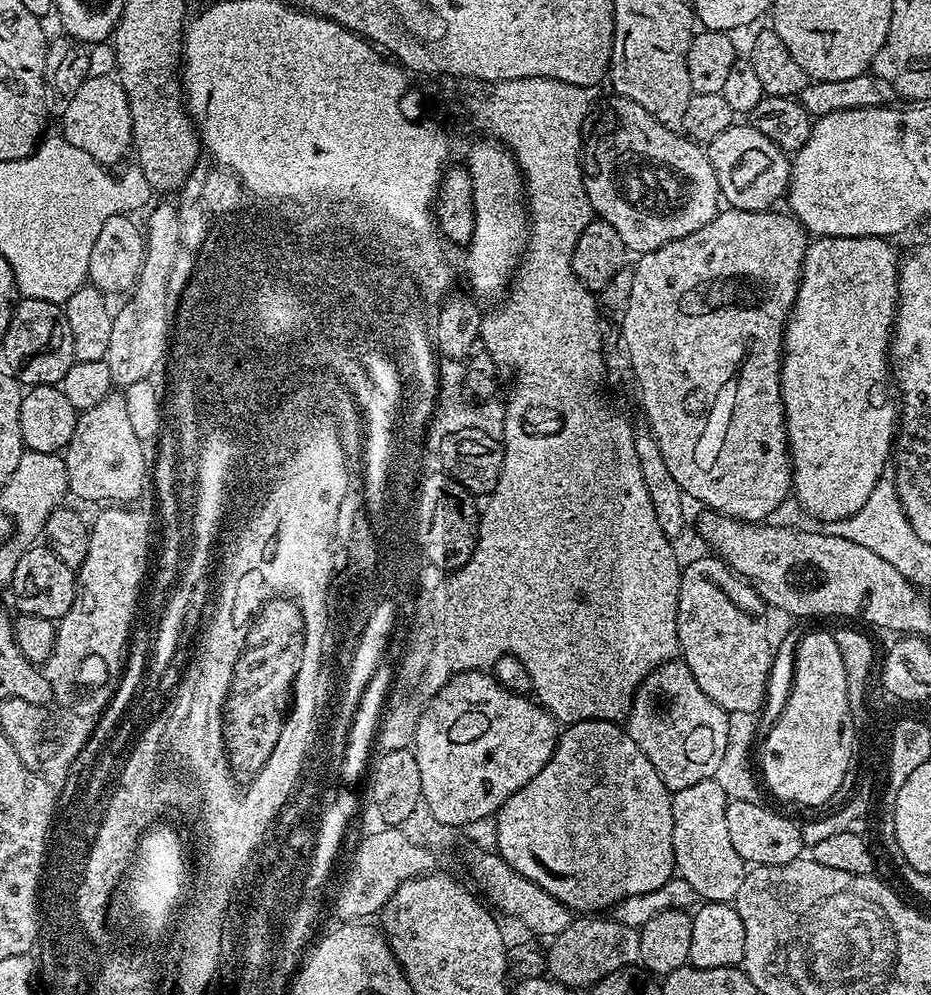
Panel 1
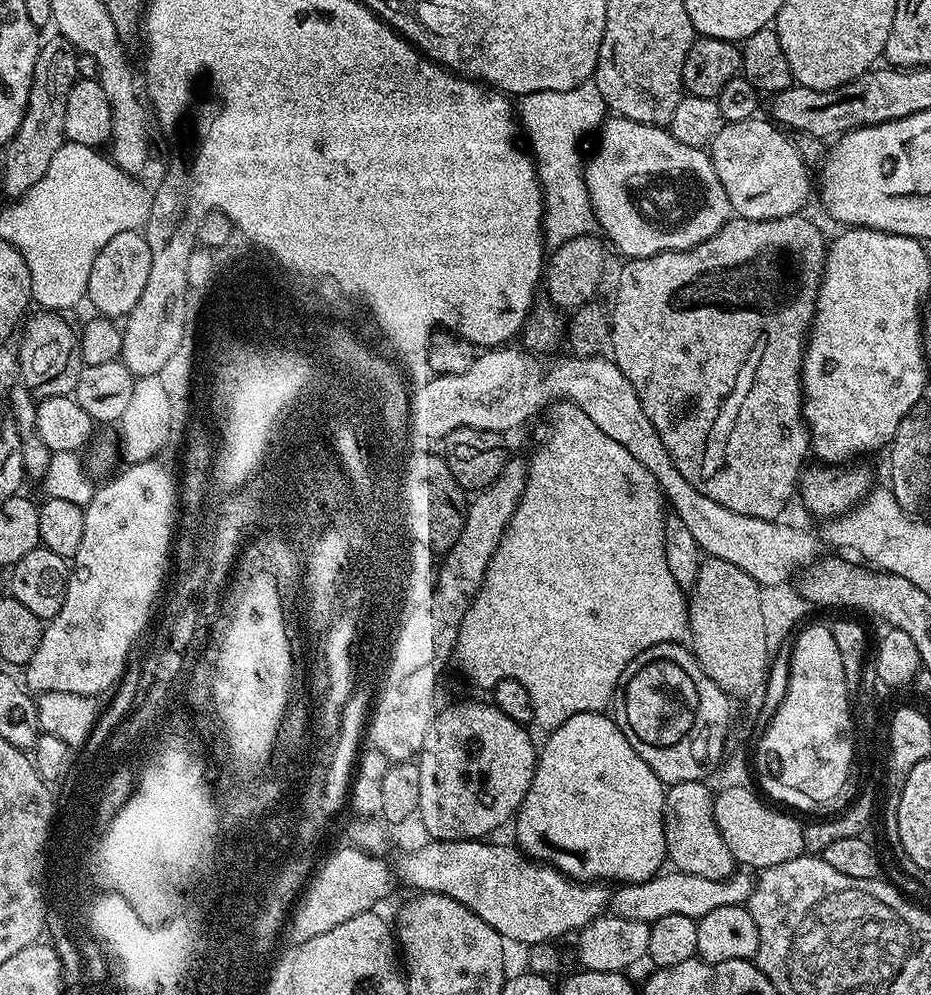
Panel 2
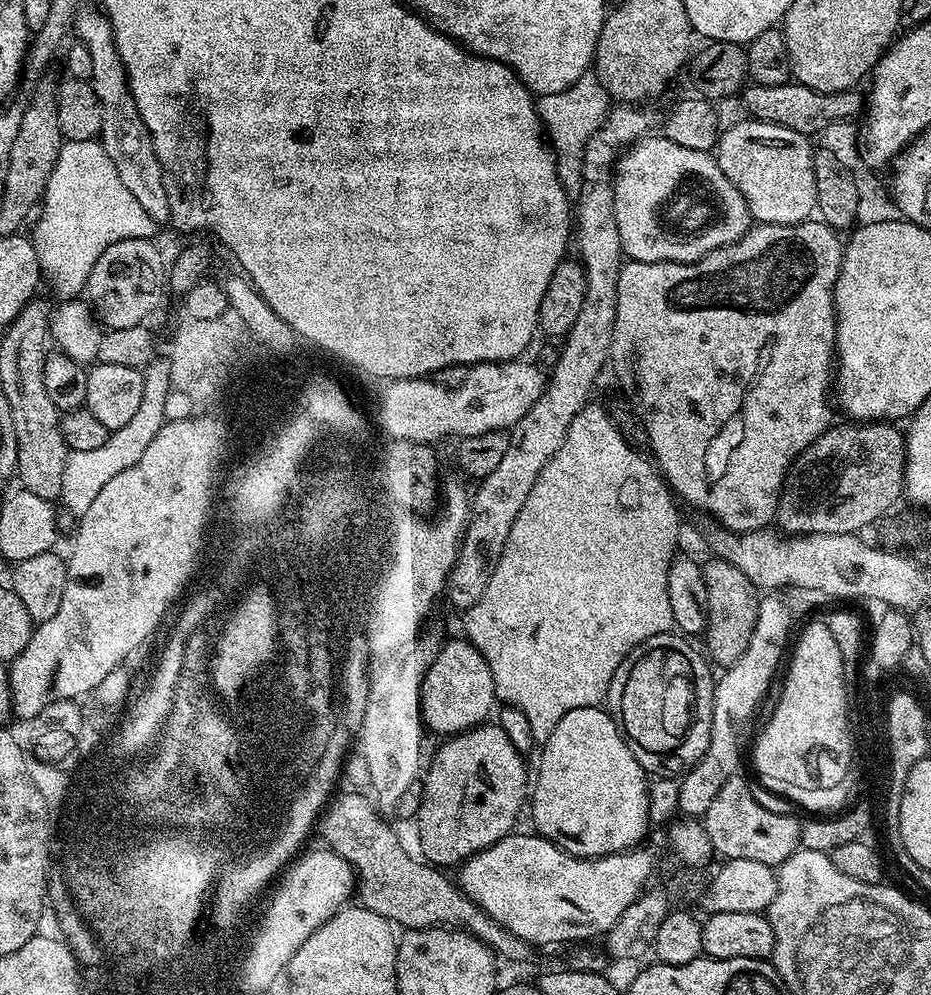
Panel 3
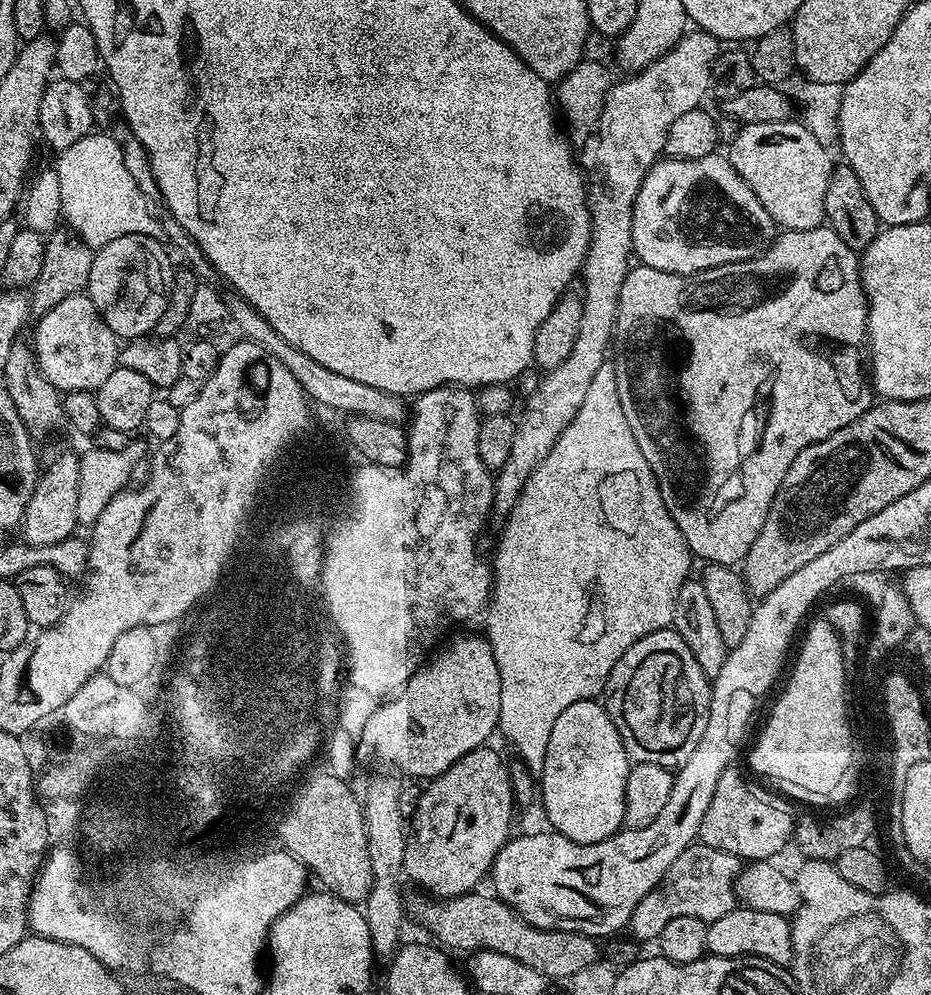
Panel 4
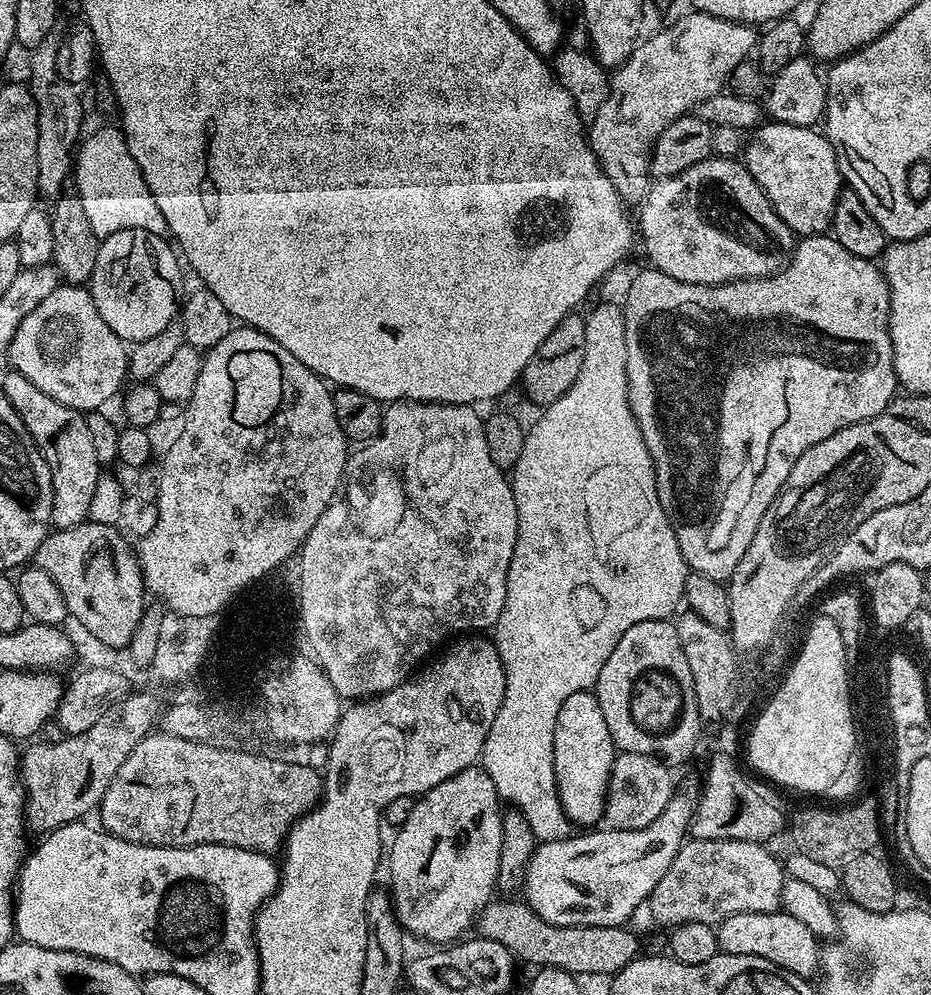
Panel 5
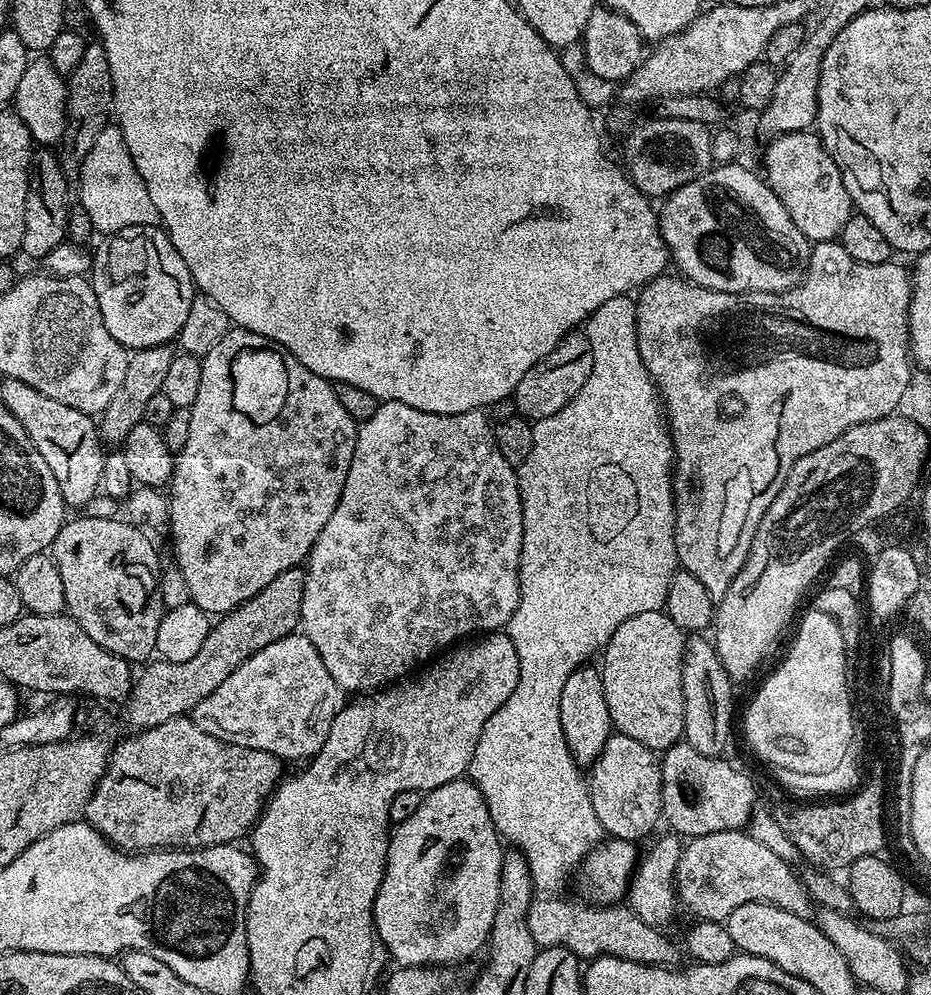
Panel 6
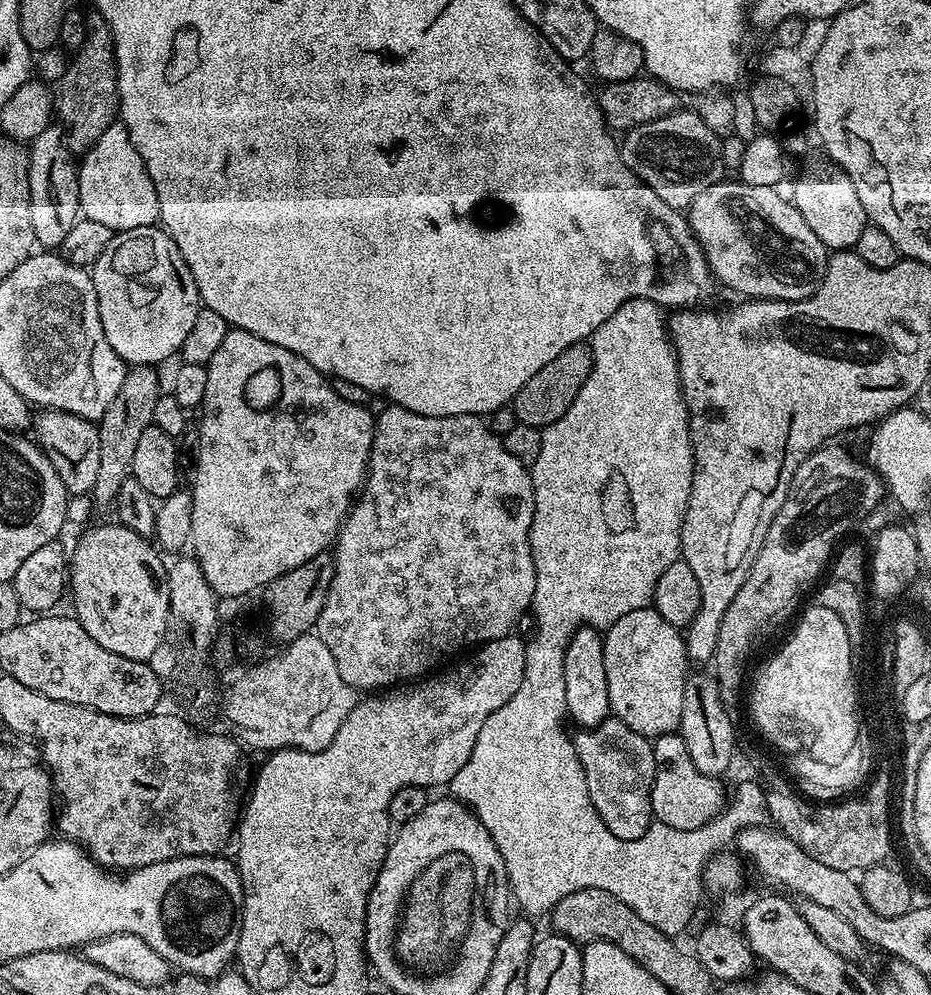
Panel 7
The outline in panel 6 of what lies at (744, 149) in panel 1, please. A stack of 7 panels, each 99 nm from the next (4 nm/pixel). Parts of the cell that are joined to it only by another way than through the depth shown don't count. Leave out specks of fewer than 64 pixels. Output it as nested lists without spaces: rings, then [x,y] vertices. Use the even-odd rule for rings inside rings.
[[[812,130],[786,133],[771,141],[763,150],[765,150],[763,175],[766,177],[768,185],[774,190],[774,194],[778,194],[778,202],[782,202],[782,206],[786,206],[786,214],[790,214],[790,218],[794,218],[794,226],[798,226],[798,230],[802,230],[802,234],[809,242],[836,240],[848,220],[854,215],[854,205],[842,182],[840,166],[824,149],[824,143],[821,142],[819,135]]]

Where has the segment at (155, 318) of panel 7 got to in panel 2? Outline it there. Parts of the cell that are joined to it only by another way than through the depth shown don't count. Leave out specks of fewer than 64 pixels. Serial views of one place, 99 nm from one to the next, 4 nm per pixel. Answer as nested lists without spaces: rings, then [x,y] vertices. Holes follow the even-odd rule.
[[[139,231],[114,234],[94,258],[94,266],[90,266],[87,303],[92,303],[99,315],[127,317],[138,298],[142,298],[142,290],[146,290],[146,278],[150,278],[150,246],[144,243],[143,235]]]

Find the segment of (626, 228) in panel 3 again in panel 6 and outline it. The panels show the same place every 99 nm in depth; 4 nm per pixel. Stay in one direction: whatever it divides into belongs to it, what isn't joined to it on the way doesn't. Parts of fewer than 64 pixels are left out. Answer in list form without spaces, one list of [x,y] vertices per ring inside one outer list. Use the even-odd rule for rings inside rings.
[[[733,162],[713,167],[705,176],[699,176],[694,182],[686,182],[686,186],[674,190],[666,197],[663,201],[664,209],[661,207],[658,212],[660,233],[664,239],[664,245],[668,247],[668,254],[674,268],[676,264],[678,270],[676,272],[684,280],[700,288],[724,292],[785,292],[787,288],[796,287],[804,279],[804,273],[808,271],[808,259],[812,256],[812,244],[804,237],[802,230],[798,230],[798,226],[794,226],[794,218],[790,218],[790,214],[786,214],[786,206],[782,206],[782,202],[778,202],[778,194],[774,194],[774,190],[768,185],[767,179],[760,174],[755,176],[750,169],[743,168],[742,165],[743,163]]]

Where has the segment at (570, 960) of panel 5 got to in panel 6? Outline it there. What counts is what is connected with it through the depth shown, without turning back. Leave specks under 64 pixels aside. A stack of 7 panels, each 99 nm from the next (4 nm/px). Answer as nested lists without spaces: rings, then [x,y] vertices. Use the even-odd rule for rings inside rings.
[[[536,898],[530,906],[528,925],[537,949],[565,948],[581,958],[617,956],[639,964],[679,965],[681,949],[677,945],[676,949],[671,938],[663,936],[657,925],[642,922],[631,907],[619,903],[583,904],[580,900],[552,899],[556,898]]]

